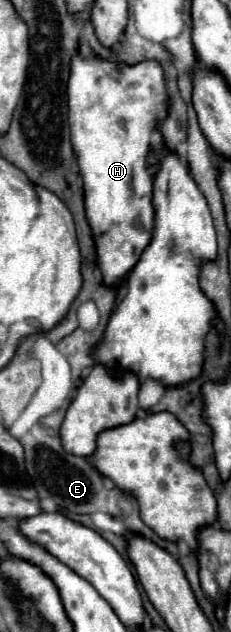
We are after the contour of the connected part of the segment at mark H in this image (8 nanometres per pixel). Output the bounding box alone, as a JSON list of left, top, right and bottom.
[68,53,170,285]

